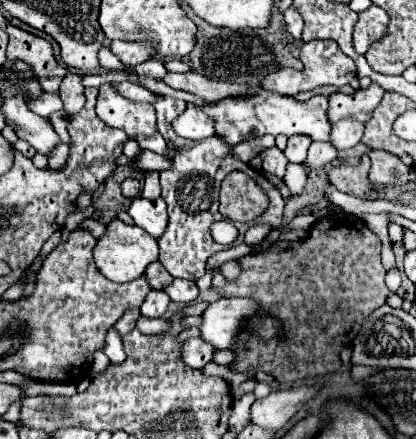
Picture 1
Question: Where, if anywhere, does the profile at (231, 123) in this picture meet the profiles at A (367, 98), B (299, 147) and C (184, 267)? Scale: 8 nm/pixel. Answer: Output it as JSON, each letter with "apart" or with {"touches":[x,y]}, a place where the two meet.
{"A":{"touches":[326,112]},"B":{"touches":[302,134]},"C":{"touches":[222,140]}}

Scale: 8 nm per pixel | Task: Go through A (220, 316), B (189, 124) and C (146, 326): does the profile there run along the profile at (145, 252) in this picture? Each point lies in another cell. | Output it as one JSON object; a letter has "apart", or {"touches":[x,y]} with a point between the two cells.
{"A":"apart","B":"apart","C":"apart"}

